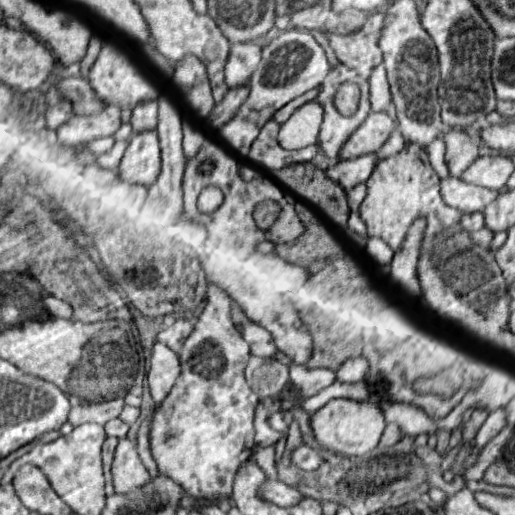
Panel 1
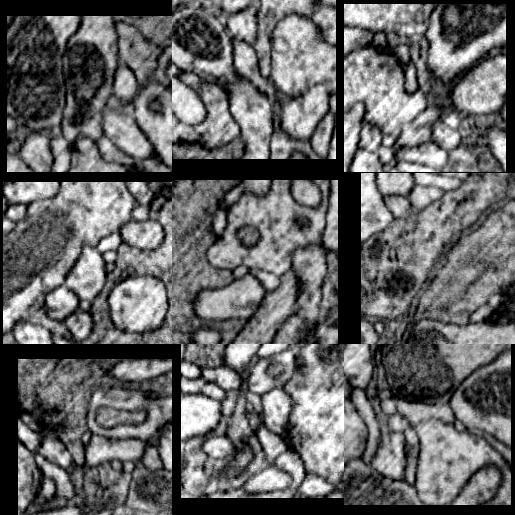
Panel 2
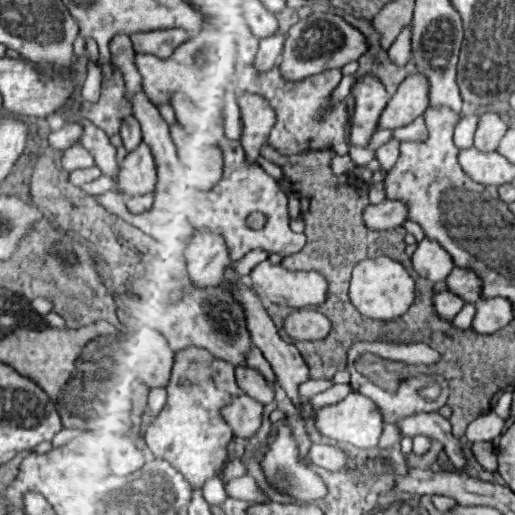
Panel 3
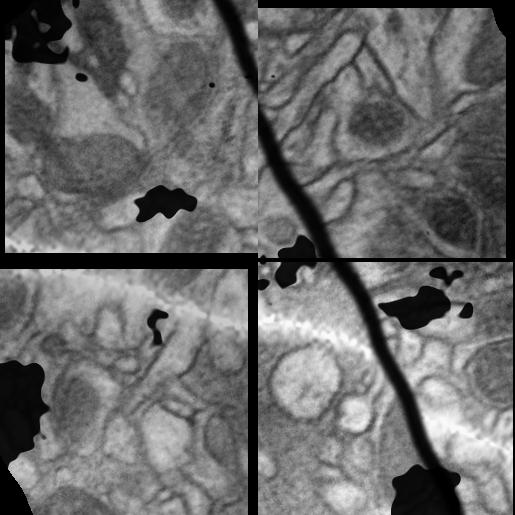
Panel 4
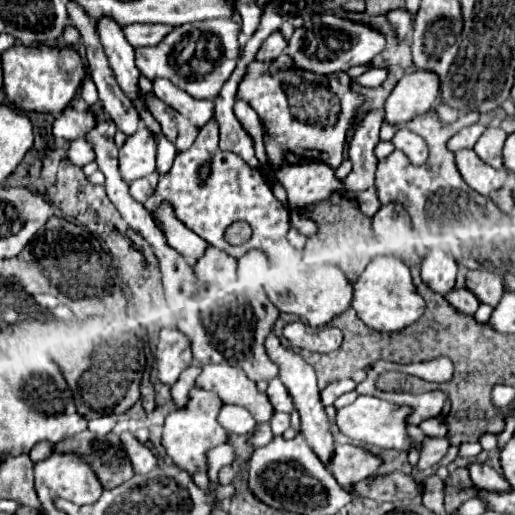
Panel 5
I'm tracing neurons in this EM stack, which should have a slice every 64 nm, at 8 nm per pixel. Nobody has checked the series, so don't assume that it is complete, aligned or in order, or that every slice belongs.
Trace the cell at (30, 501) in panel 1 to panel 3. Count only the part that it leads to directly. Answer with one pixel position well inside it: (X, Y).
(130, 511)

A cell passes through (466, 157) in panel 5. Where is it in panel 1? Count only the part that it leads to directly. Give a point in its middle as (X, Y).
(463, 197)

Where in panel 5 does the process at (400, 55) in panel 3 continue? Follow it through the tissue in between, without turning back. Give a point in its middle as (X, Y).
(401, 22)

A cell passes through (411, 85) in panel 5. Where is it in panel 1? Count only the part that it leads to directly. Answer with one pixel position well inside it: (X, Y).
(371, 134)

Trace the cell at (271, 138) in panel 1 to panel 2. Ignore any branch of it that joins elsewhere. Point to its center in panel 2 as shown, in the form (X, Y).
(219, 129)

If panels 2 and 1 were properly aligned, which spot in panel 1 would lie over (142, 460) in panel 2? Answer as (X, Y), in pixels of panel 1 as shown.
(406, 436)

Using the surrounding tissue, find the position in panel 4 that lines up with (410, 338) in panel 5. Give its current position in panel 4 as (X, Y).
(276, 426)

